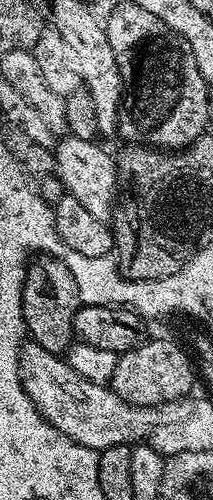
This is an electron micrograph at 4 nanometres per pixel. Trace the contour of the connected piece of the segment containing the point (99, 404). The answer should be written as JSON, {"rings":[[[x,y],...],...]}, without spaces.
{"rings":[[[34,342],[24,343],[19,349],[19,377],[40,414],[61,434],[86,448],[102,450],[122,444],[134,446],[146,441],[161,419],[159,408],[125,402],[108,385],[81,378],[62,355],[45,350]]]}

